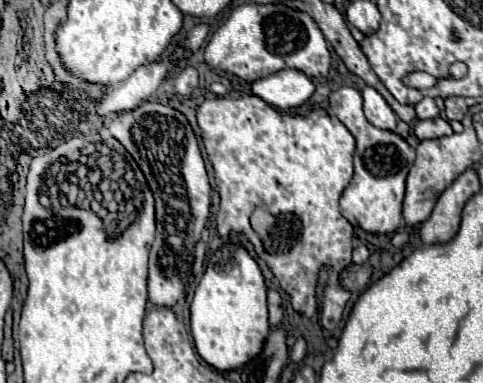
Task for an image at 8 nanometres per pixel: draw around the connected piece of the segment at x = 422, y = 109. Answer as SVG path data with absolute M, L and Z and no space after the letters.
M422 98L414 108L416 108L416 116L420 120L424 120L424 118L438 118L440 116L440 110L438 110L438 106L436 106L436 102L432 98Z

